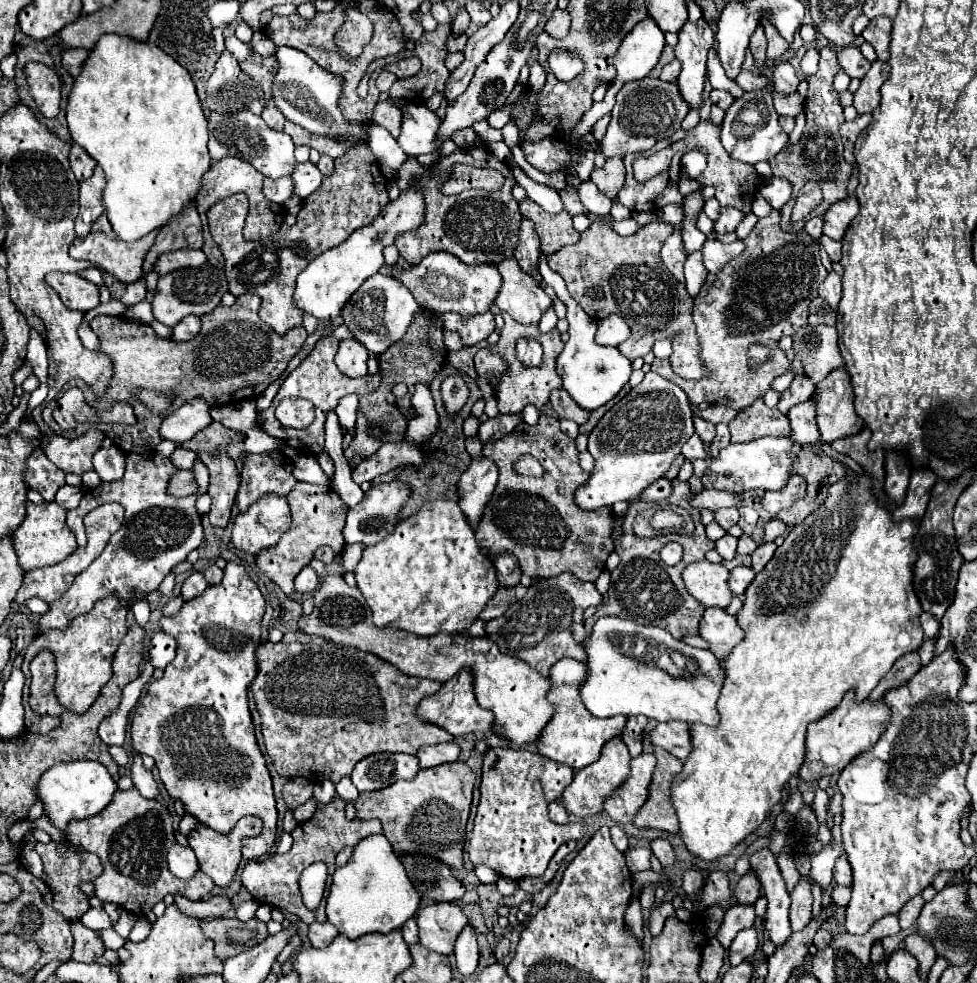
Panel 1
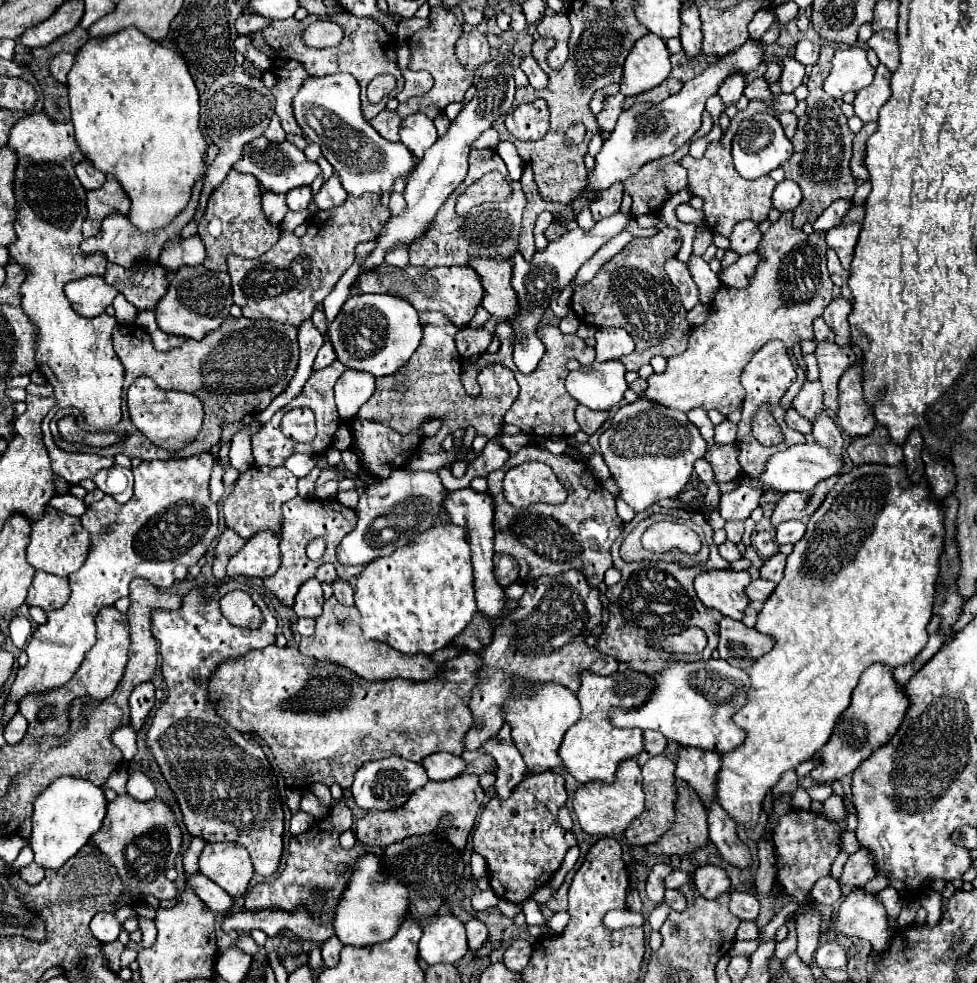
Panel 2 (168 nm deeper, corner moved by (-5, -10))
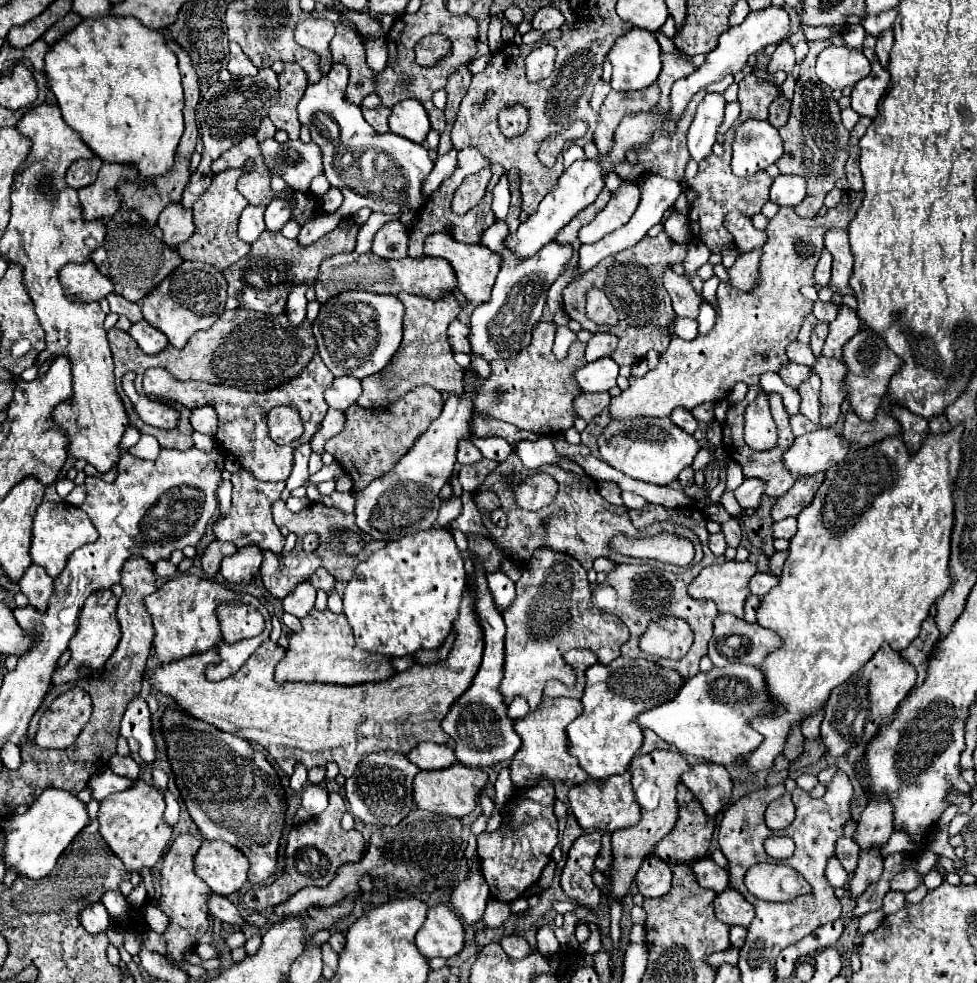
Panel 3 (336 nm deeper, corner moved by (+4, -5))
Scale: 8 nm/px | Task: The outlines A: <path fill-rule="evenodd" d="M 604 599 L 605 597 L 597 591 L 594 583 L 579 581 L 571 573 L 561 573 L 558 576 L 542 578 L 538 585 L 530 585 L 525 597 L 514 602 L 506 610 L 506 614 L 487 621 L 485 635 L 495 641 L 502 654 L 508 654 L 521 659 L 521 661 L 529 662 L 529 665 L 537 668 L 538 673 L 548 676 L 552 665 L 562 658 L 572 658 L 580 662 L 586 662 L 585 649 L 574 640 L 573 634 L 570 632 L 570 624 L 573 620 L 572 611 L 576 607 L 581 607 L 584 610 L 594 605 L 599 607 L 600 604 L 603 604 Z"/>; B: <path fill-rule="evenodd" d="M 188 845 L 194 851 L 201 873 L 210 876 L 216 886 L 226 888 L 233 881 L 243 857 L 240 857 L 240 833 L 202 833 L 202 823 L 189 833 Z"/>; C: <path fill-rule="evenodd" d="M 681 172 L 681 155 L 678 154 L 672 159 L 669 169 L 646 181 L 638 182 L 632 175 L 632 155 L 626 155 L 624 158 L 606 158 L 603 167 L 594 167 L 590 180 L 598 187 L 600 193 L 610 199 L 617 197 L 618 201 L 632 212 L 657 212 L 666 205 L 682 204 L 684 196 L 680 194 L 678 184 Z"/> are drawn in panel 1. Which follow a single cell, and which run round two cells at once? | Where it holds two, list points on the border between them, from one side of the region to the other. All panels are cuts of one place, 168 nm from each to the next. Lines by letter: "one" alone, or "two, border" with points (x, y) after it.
A: one
B: one
C: two, border (623, 158), (624, 181), (616, 194), (617, 196)

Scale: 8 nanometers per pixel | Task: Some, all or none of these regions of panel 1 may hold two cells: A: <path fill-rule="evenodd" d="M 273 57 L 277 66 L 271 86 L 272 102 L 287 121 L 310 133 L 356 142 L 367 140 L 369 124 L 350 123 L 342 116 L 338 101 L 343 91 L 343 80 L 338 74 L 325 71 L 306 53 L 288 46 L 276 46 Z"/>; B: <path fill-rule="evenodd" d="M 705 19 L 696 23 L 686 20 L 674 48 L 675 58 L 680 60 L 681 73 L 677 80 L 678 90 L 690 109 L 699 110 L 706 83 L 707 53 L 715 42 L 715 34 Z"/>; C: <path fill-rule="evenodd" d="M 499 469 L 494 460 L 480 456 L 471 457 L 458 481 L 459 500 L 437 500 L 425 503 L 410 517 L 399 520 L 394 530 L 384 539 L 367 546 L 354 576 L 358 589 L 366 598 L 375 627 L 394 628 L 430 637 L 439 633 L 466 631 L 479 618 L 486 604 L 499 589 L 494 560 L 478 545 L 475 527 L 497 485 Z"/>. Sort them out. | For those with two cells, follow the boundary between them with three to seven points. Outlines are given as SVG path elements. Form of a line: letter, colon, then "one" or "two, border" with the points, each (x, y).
A: one
B: one
C: two, border (457, 501), (469, 523), (474, 528)

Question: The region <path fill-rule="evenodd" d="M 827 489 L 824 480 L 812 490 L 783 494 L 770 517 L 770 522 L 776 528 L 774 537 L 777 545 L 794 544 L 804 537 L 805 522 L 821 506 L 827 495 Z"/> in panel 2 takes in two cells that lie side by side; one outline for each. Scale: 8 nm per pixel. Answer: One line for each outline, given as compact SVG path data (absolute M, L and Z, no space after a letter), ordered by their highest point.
M824 480L809 491L791 491L783 494L776 503L770 522L777 528L780 523L790 520L806 522L815 511L821 506L826 495L827 485Z
M790 520L780 523L774 533L777 545L794 544L804 537L806 532L806 524L799 520Z

